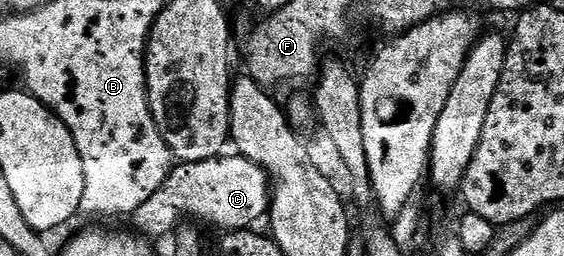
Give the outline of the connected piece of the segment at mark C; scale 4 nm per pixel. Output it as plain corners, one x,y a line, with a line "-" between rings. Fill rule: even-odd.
220,155
201,163
179,163
172,168
165,183
137,211
130,214
134,232
144,238
163,237
174,233
181,219
204,221
216,225
219,231
250,229
268,216
271,190
267,172
257,163
238,155

